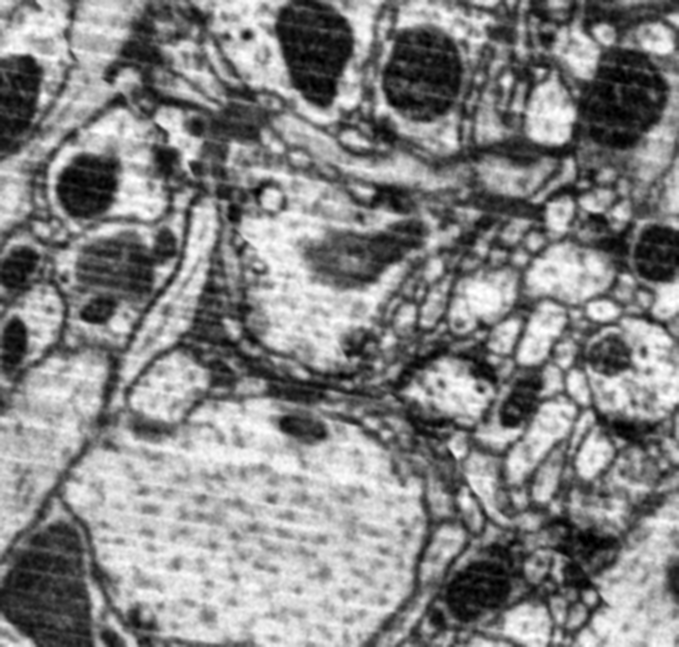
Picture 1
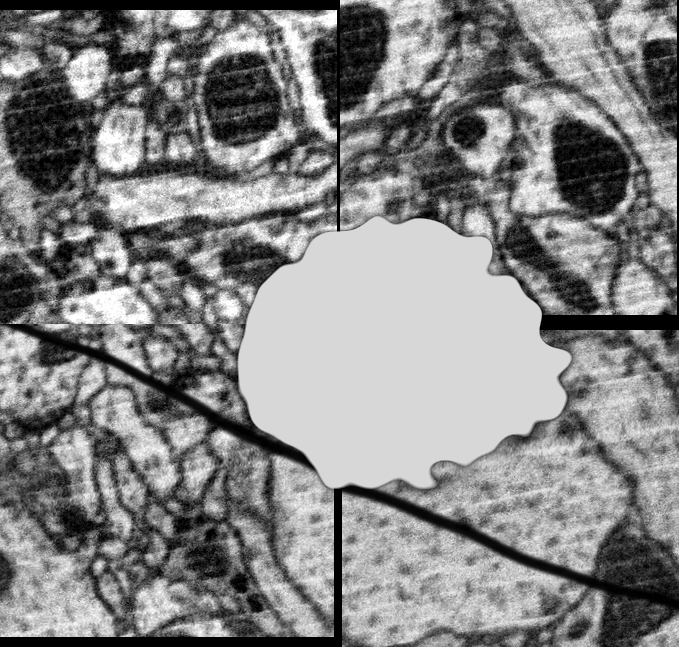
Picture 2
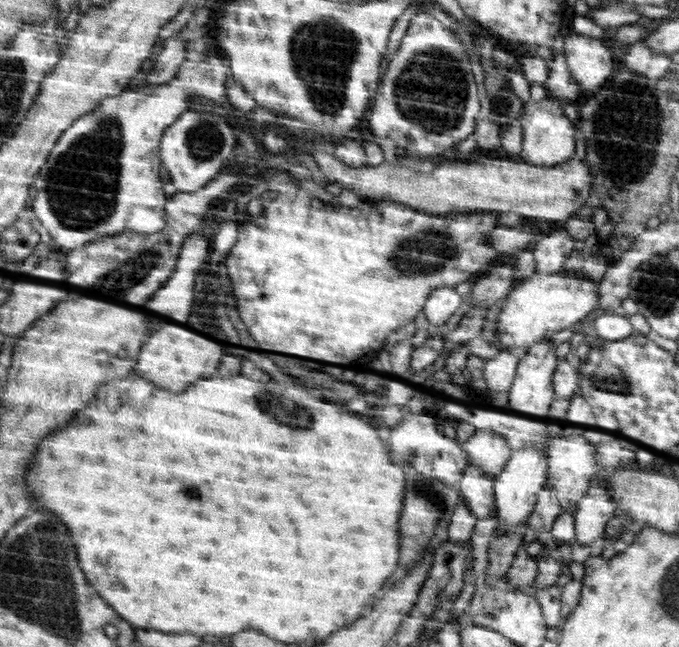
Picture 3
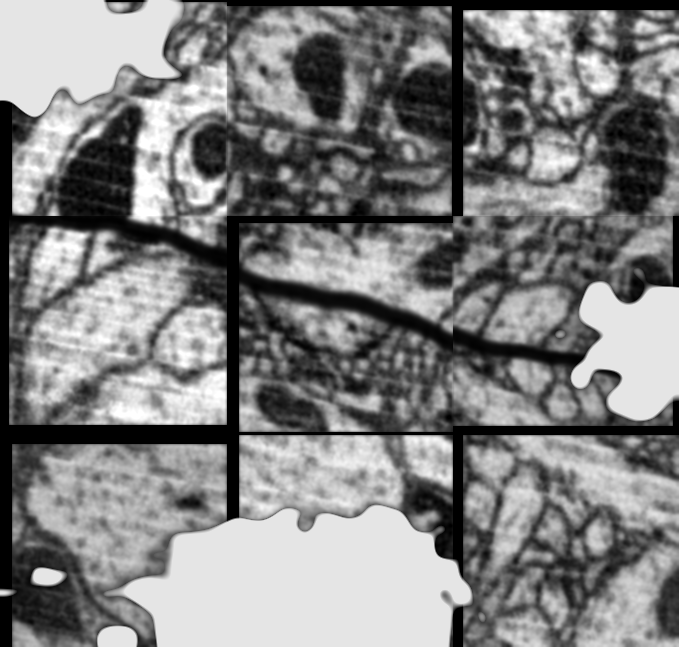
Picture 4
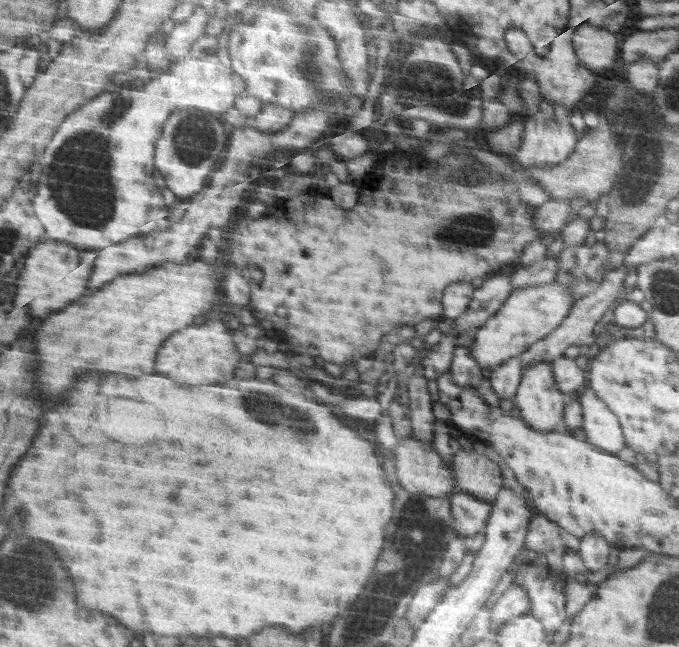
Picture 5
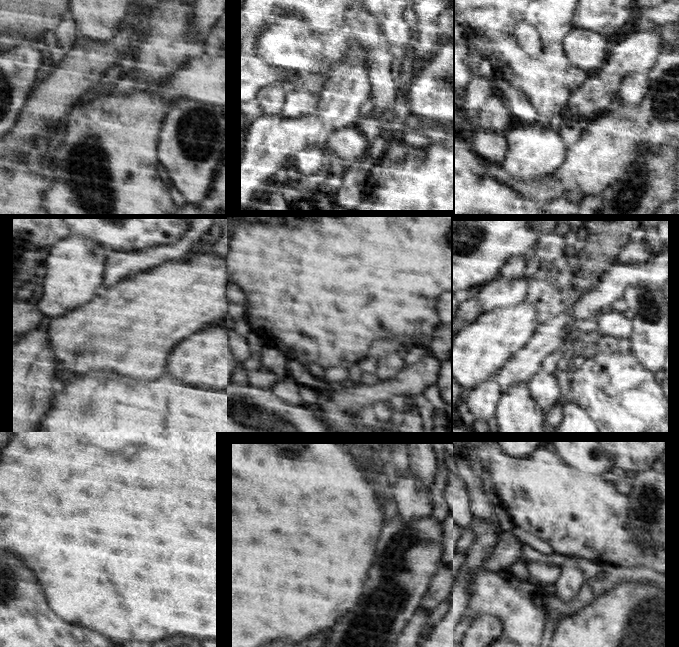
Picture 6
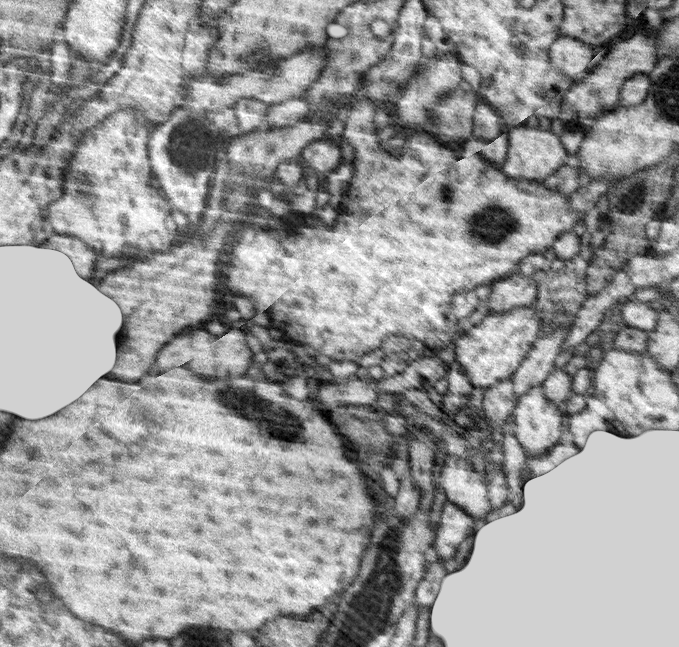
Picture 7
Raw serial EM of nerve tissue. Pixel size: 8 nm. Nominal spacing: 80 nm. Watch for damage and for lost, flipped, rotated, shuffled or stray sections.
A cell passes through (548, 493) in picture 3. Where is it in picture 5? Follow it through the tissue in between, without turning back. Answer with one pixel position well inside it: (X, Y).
(543, 537)

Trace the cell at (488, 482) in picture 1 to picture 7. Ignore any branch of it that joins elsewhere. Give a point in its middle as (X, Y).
(455, 526)

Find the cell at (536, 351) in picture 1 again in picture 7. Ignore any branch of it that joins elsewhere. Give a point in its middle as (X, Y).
(538, 421)

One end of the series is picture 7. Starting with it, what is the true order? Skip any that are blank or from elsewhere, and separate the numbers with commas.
7, 6, 5, 4, 3, 2, 1

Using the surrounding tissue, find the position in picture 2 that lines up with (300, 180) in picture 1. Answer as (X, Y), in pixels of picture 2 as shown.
(365, 186)

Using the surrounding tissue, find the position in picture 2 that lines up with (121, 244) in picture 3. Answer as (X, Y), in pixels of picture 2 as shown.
(549, 231)

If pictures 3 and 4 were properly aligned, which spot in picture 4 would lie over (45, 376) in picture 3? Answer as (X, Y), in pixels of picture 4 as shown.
(51, 374)

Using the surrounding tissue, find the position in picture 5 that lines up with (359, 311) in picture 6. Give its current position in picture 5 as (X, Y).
(370, 306)

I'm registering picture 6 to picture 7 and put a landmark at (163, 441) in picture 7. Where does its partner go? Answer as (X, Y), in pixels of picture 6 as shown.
(145, 446)

